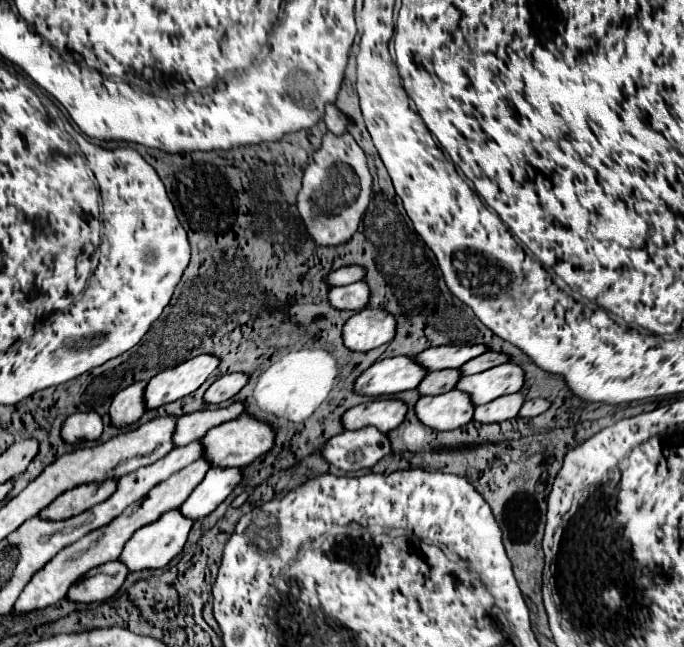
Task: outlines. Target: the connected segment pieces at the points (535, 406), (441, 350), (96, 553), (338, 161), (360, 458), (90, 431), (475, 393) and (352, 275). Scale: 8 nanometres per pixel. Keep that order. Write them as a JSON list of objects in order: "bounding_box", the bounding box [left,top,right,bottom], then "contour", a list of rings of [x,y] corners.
[{"bounding_box":[520,399,550,417],"contour":[[[530,399],[524,403],[524,407],[520,409],[520,417],[536,417],[540,413],[544,413],[546,409],[550,409],[550,401],[548,399]]]},{"bounding_box":[414,345,488,371],"contour":[[[442,345],[442,347],[432,347],[426,349],[424,353],[416,355],[414,359],[428,367],[430,371],[438,371],[438,369],[460,369],[464,363],[468,363],[470,359],[486,353],[488,347],[486,345]]]},{"bounding_box":[14,457,212,613],"contour":[[[200,457],[198,461],[190,463],[188,467],[184,467],[182,471],[176,471],[172,475],[172,479],[164,479],[162,483],[158,483],[156,487],[152,487],[152,491],[146,495],[146,499],[140,499],[138,503],[132,503],[130,507],[124,509],[122,515],[118,515],[116,519],[112,519],[108,525],[86,533],[82,539],[78,539],[76,543],[72,543],[70,547],[62,549],[52,561],[48,561],[34,577],[32,581],[24,587],[22,595],[18,597],[16,605],[14,605],[14,613],[26,613],[26,611],[34,611],[34,609],[44,609],[56,601],[60,601],[62,597],[66,597],[68,589],[82,577],[86,575],[92,567],[98,567],[102,563],[108,563],[116,557],[120,557],[126,541],[144,525],[156,521],[164,511],[170,509],[178,509],[184,499],[188,499],[188,495],[196,489],[196,485],[204,479],[206,471],[212,465],[208,463],[206,457]]]},{"bounding_box":[298,131,372,245],"contour":[[[328,131],[320,149],[314,153],[312,163],[304,171],[298,195],[298,211],[308,235],[320,245],[340,245],[348,241],[368,211],[372,195],[372,173],[364,149],[348,131],[344,135],[332,135]]]},{"bounding_box":[322,427,392,471],"contour":[[[362,427],[358,431],[342,431],[332,437],[322,449],[322,457],[344,471],[358,471],[372,467],[392,451],[388,433],[376,427]]]},{"bounding_box":[62,411,104,443],"contour":[[[84,411],[84,413],[74,413],[64,421],[62,435],[64,435],[64,441],[68,441],[68,443],[96,441],[98,435],[102,433],[102,429],[104,429],[102,417],[96,411]]]},{"bounding_box":[456,363,524,405],"contour":[[[504,363],[476,375],[466,375],[464,379],[460,379],[456,389],[470,393],[476,405],[484,405],[488,401],[494,401],[496,397],[518,393],[522,385],[524,385],[522,367],[516,363]]]},{"bounding_box":[328,265,366,287],"contour":[[[348,265],[348,267],[340,267],[332,275],[328,275],[328,283],[332,283],[332,287],[334,285],[350,285],[350,283],[362,281],[364,277],[366,277],[366,267],[362,267],[362,265]]]}]

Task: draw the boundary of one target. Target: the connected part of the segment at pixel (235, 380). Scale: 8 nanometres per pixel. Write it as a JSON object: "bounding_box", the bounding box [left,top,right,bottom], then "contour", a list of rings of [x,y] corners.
{"bounding_box":[204,373,248,403],"contour":[[[228,373],[216,379],[204,395],[206,403],[226,403],[238,395],[238,391],[248,383],[248,373]]]}

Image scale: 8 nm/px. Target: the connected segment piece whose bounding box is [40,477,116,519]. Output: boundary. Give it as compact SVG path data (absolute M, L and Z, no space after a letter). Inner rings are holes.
M108 479L104 483L88 483L88 485L78 485L72 491L64 491L60 499L52 501L44 511L40 511L40 517L44 519L68 519L74 517L96 503L102 503L116 491L116 479Z

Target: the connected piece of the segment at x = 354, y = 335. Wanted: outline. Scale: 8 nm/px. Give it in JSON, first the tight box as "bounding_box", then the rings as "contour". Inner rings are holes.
{"bounding_box":[342,309,396,351],"contour":[[[362,309],[346,321],[342,333],[348,349],[370,351],[396,335],[396,317],[384,309]]]}

